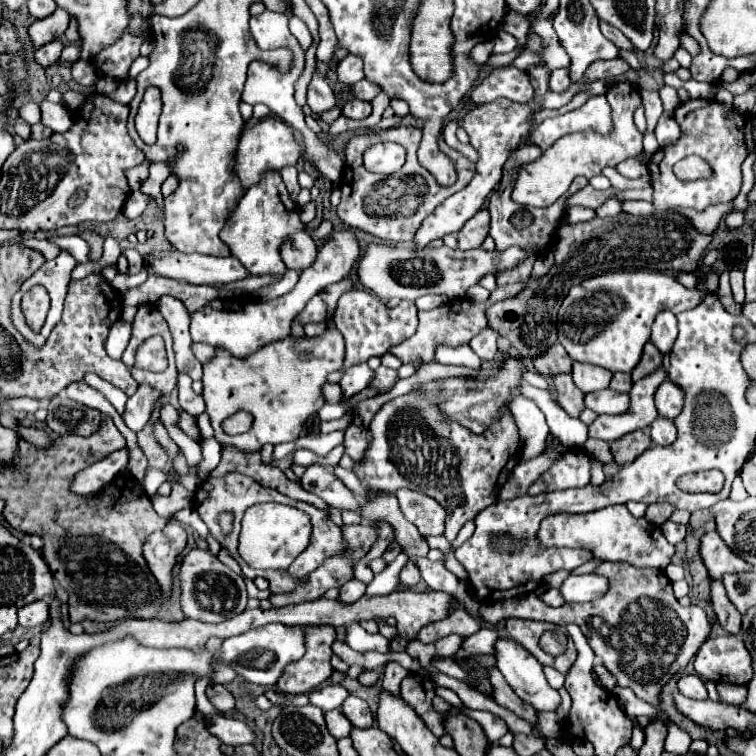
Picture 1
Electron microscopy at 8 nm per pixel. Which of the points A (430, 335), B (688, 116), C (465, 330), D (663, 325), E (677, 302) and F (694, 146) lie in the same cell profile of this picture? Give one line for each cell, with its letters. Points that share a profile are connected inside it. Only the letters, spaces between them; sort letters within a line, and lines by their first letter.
A C
B F
D
E

